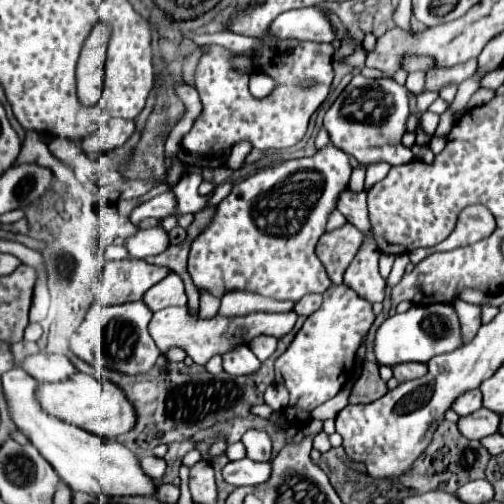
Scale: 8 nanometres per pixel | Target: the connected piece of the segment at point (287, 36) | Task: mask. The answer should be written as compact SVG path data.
M296 8L282 12L266 32L268 38L278 40L314 40L332 42L334 32L326 14L320 8Z

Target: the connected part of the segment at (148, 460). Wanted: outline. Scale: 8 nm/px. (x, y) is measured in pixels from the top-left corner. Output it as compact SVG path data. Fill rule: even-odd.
M142 456L140 466L142 466L144 474L150 476L152 480L160 480L160 476L166 470L166 462L162 458L156 458L156 456Z

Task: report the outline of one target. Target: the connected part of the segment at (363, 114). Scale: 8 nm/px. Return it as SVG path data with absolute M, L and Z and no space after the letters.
M356 74L342 90L336 102L324 116L324 128L336 148L354 156L362 164L388 162L392 166L408 164L414 160L412 150L404 148L400 138L404 134L406 118L410 114L410 90L392 78L366 78Z

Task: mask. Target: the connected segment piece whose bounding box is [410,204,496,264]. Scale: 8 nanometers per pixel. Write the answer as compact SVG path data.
M480 204L468 206L460 212L458 224L446 240L442 240L436 246L430 246L430 248L416 248L414 252L410 252L410 260L412 260L412 264L418 264L420 260L424 260L426 256L430 256L434 252L446 252L446 250L454 250L460 246L470 246L478 240L488 238L488 234L494 232L494 228L496 228L496 222L488 208L484 208Z

